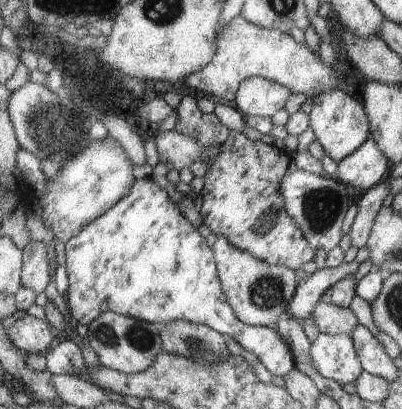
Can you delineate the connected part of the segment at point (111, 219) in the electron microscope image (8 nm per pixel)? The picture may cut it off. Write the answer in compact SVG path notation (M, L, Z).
M150 177L135 180L130 194L86 226L78 236L66 242L65 253L70 285L64 295L63 307L72 324L89 326L109 311L148 323L168 325L173 321L184 320L208 326L219 334L229 335L244 350L255 355L272 375L285 378L297 368L291 345L275 327L248 325L238 319L221 286L220 271L212 246L198 232L198 228L188 222L177 204L170 200L168 192Z

